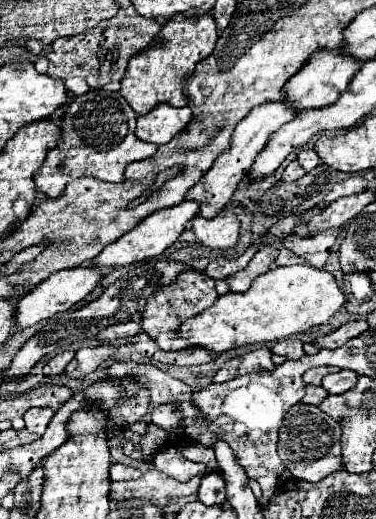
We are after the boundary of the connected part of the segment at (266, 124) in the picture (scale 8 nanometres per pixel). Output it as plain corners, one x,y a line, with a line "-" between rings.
265,102
255,106
235,128
233,138
231,138
231,148
221,154
221,158
217,158
217,162
213,164
213,170
209,170
209,174
205,174
205,178
201,182
197,182
197,186
193,186
189,190
189,198
197,198
197,202
201,202
201,210
199,214
205,218
213,218
219,210
225,208
225,204
231,200
233,192
237,190
239,182
243,180
243,176
251,170
257,154
267,146
267,142
271,140
271,136
287,122
291,122
297,116
297,108
289,102

